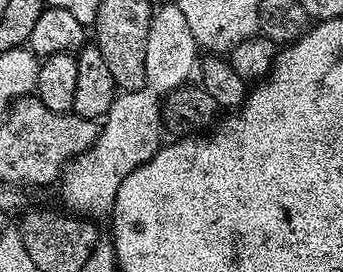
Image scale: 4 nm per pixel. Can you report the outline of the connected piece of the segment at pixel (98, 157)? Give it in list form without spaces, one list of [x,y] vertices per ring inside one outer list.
[[[149,87],[120,91],[104,116],[95,145],[66,163],[59,179],[61,198],[72,213],[98,218],[113,211],[119,185],[160,149],[163,137],[160,93]]]

